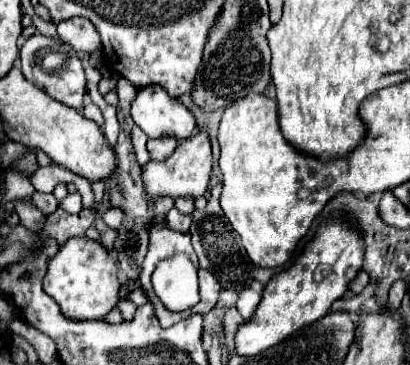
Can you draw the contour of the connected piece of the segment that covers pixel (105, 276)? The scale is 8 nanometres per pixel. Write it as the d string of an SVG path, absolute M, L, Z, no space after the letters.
M73 237L63 247L59 247L57 255L49 259L43 285L45 293L57 301L65 317L79 321L103 319L119 301L117 271L117 261L99 241L91 241L87 237Z

